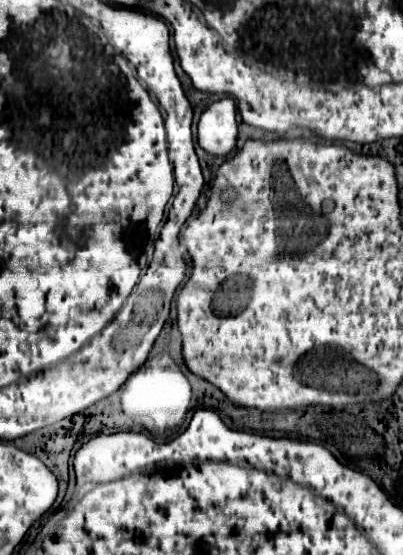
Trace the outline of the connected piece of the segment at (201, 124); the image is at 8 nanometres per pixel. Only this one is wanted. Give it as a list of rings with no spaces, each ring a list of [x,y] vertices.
[[[230,97],[210,103],[198,121],[198,143],[212,155],[226,155],[236,145],[236,103]]]

